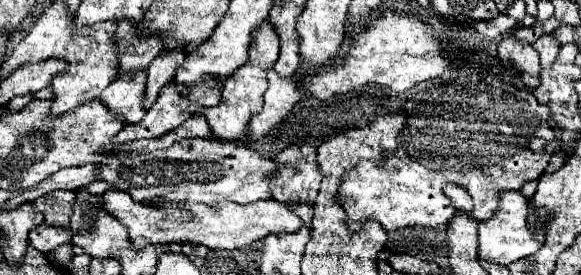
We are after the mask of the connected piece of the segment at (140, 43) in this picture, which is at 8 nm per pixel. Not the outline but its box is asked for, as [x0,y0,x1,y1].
[114,21,160,75]

